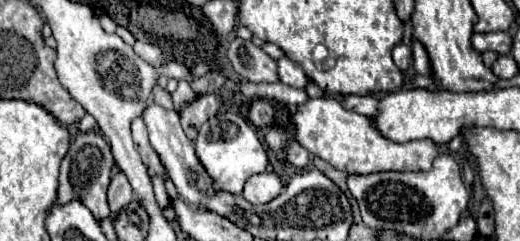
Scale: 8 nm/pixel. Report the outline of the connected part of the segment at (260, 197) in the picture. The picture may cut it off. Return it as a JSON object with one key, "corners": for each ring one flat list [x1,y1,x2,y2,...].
{"corners":[[275,172,255,174,247,180,243,188,243,198,251,204,265,204,265,202,271,202,281,192,281,188,283,184]]}

